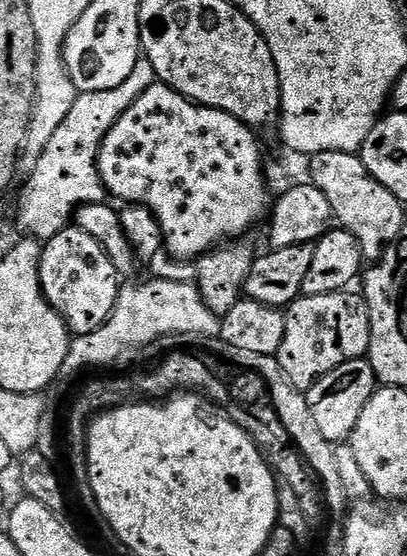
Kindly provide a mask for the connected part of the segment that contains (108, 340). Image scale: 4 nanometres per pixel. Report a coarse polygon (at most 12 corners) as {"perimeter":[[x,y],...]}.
{"perimeter":[[197,284],[119,288],[108,320],[71,340],[62,373],[102,371],[157,337],[217,338]]}

